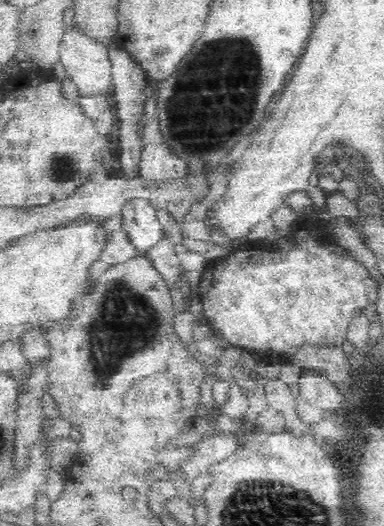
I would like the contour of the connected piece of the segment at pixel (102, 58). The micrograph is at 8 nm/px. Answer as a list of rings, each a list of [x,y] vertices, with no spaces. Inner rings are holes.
[[[71,26],[65,31],[64,38],[60,43],[58,62],[64,66],[66,76],[72,78],[72,82],[78,87],[81,96],[111,95],[113,80],[111,79],[110,57],[106,45],[86,37],[82,31]]]

